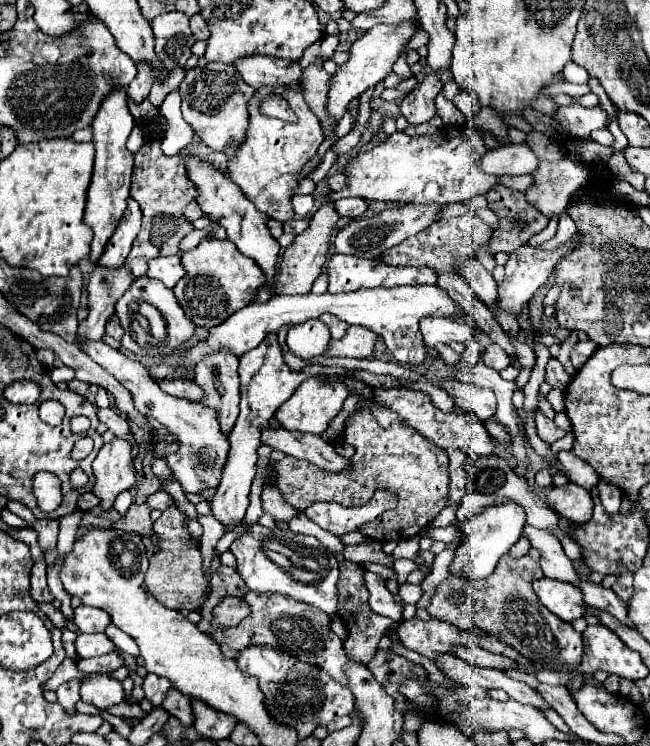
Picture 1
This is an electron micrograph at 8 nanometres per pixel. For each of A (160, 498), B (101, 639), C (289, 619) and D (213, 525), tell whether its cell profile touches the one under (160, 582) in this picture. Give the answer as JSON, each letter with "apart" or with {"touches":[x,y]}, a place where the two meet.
{"A":{"touches":[168,505]},"B":"apart","C":{"touches":[208,595]},"D":{"touches":[202,561]}}

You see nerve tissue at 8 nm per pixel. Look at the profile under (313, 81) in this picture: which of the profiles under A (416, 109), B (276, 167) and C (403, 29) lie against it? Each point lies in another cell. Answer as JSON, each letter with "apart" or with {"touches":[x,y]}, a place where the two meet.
{"A":"apart","B":{"touches":[312,111]},"C":{"touches":[328,101]}}

